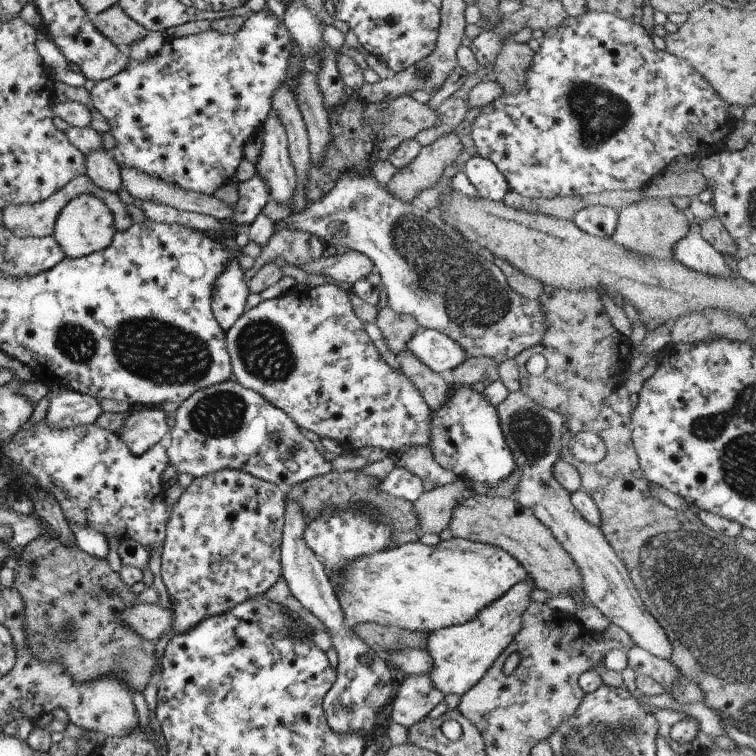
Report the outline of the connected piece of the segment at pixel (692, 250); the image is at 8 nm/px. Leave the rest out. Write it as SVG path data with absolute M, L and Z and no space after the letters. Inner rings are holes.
M691 224L688 234L675 244L672 254L672 259L677 260L684 268L710 276L735 276L725 264L722 254L701 238L697 224Z

